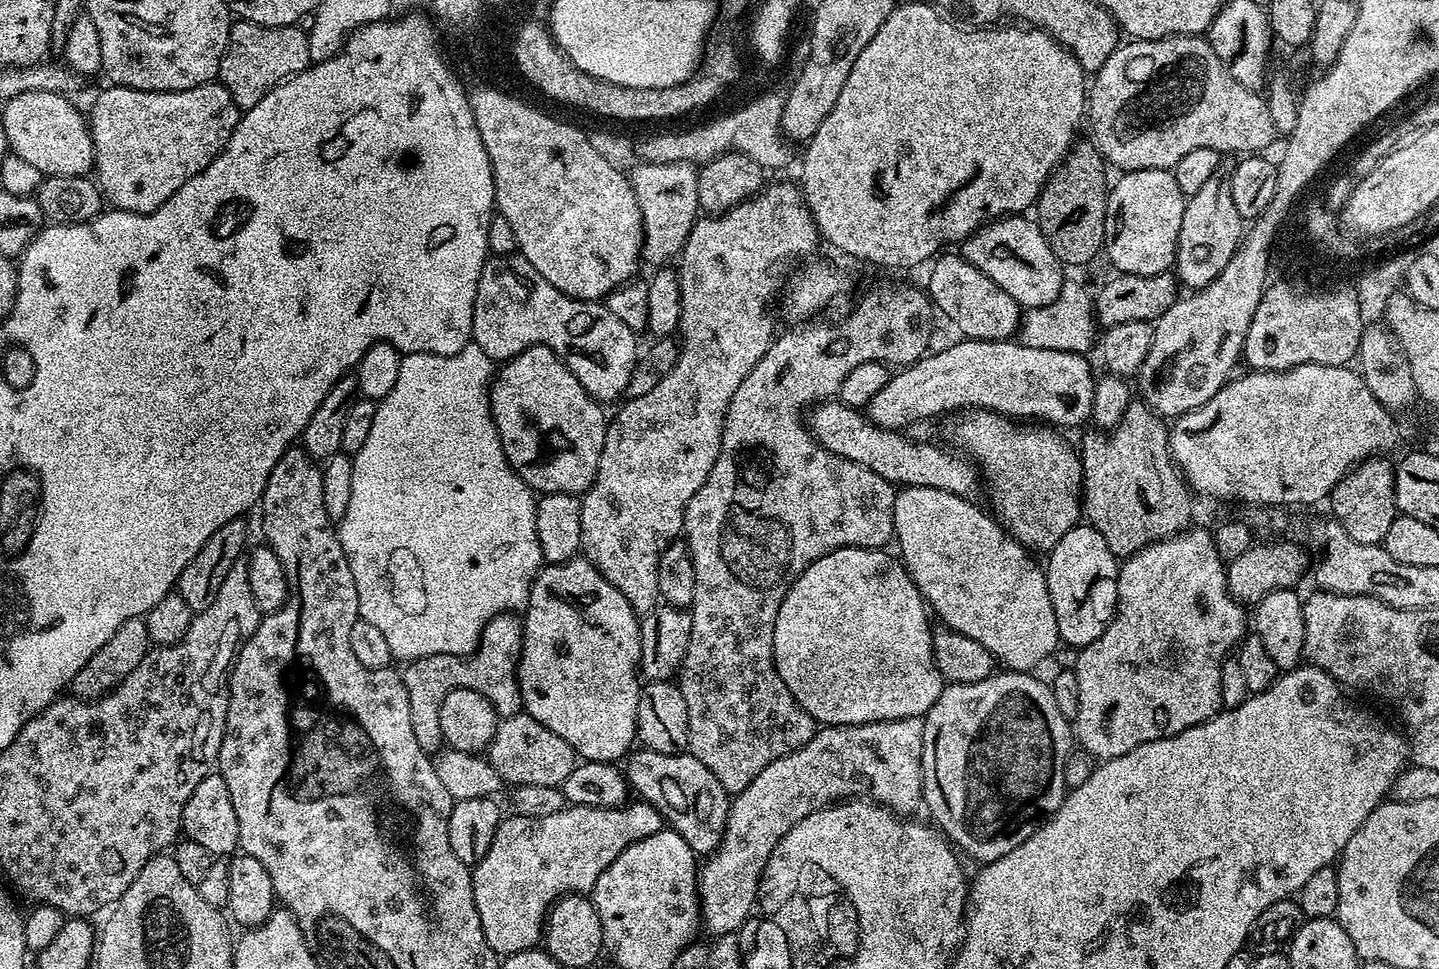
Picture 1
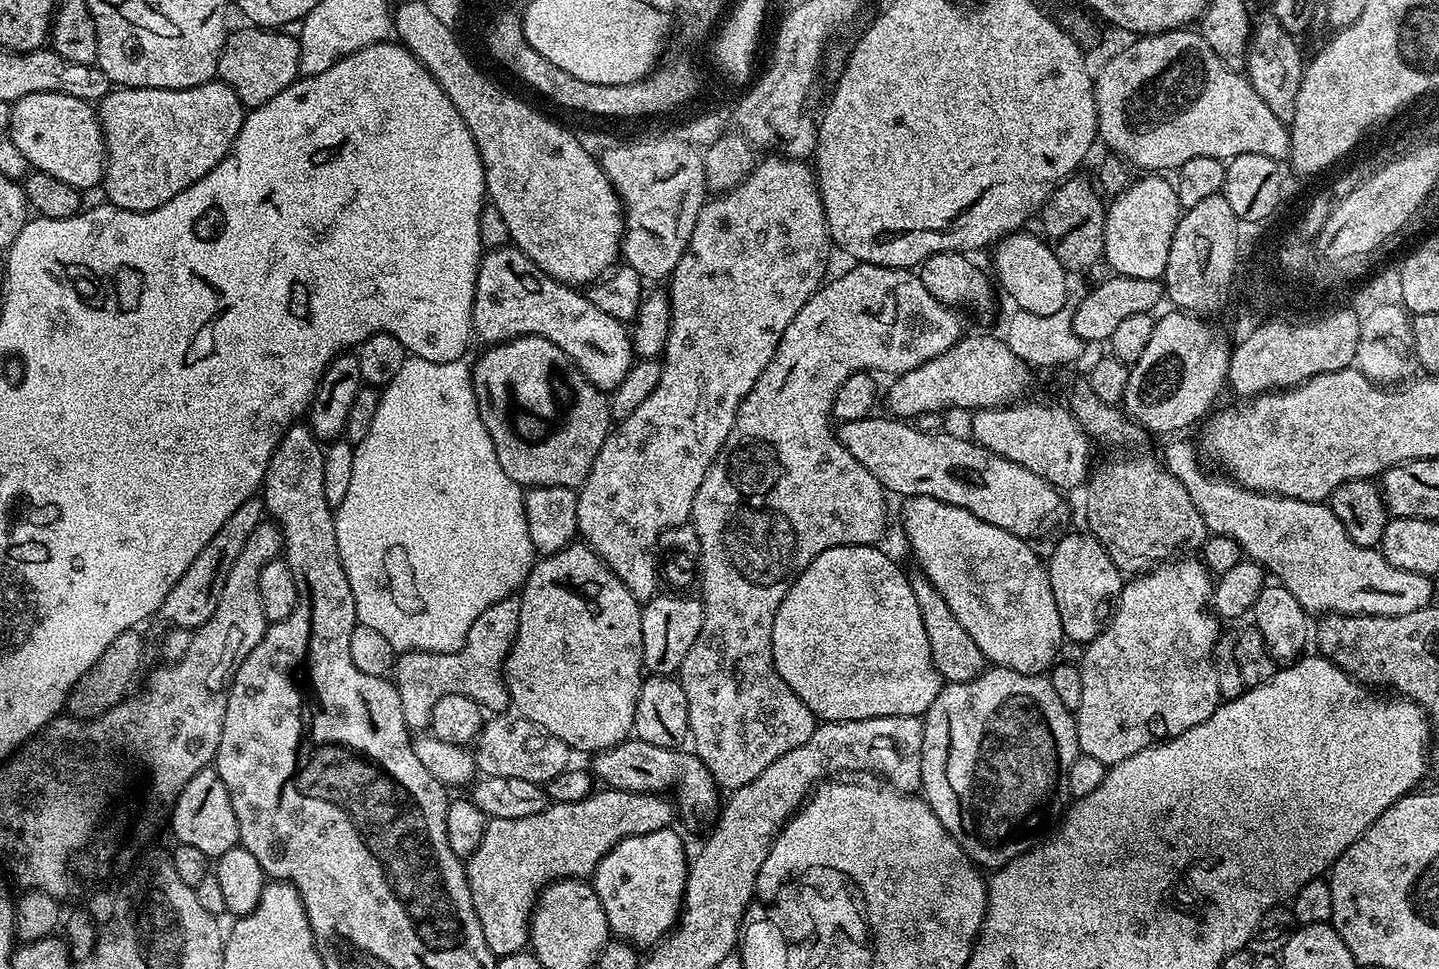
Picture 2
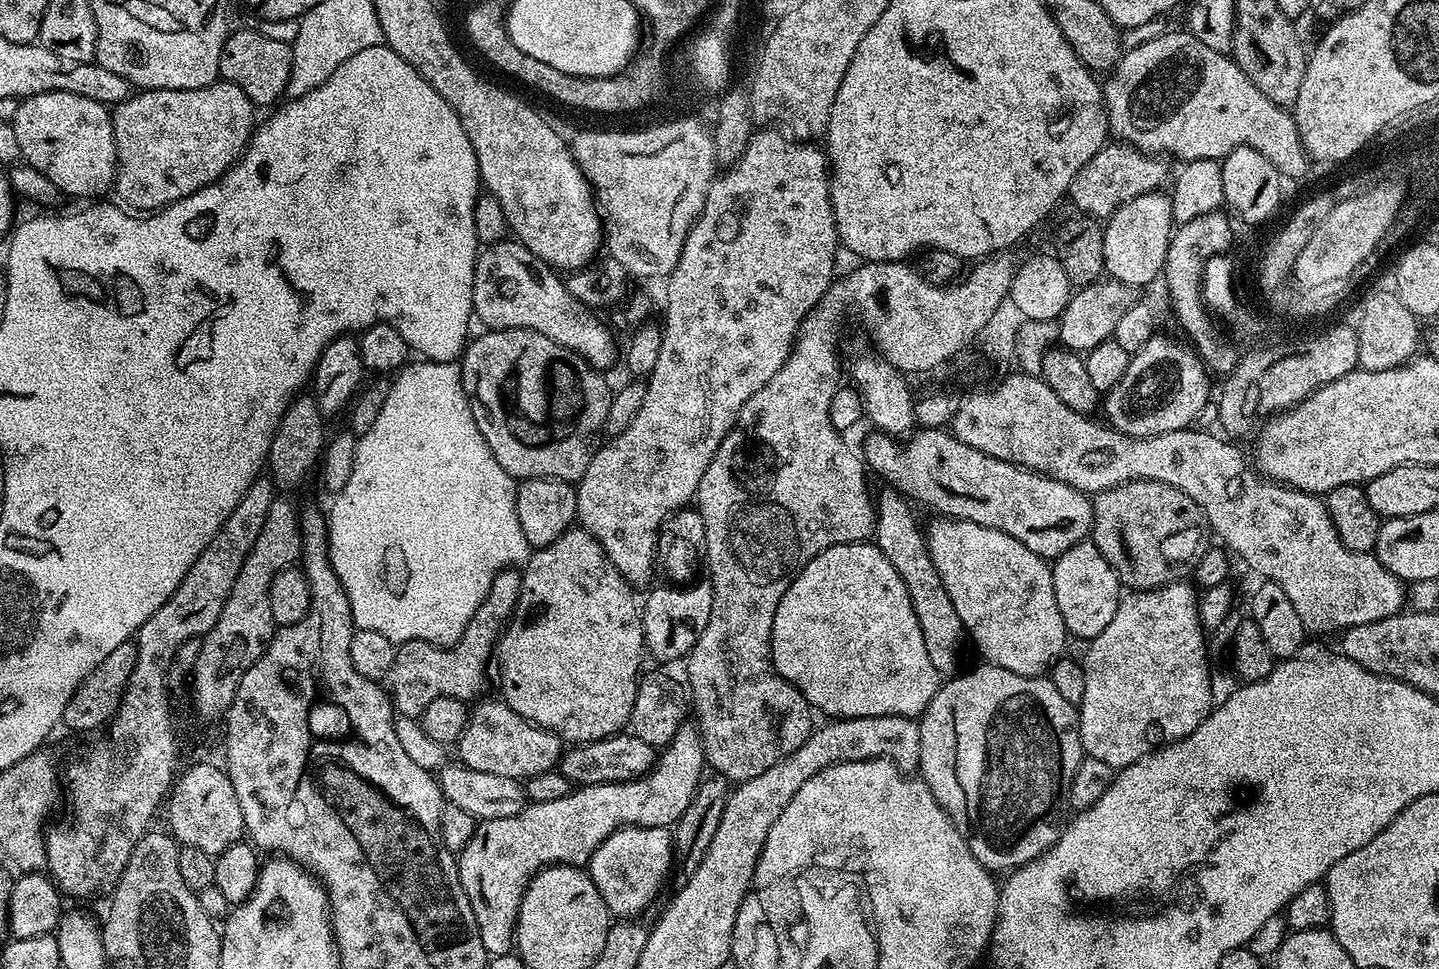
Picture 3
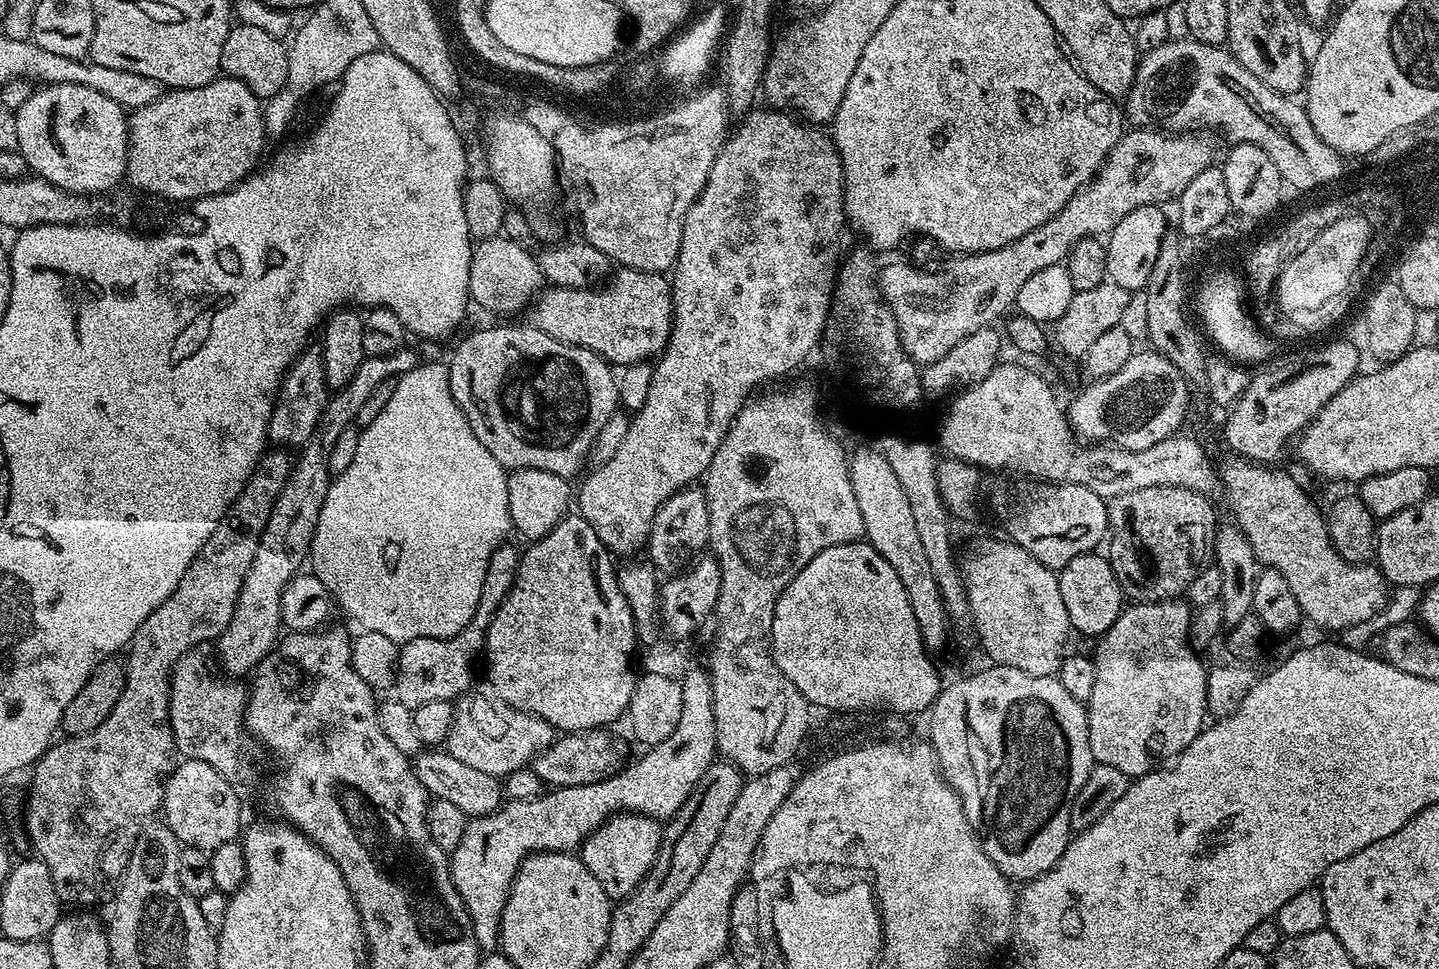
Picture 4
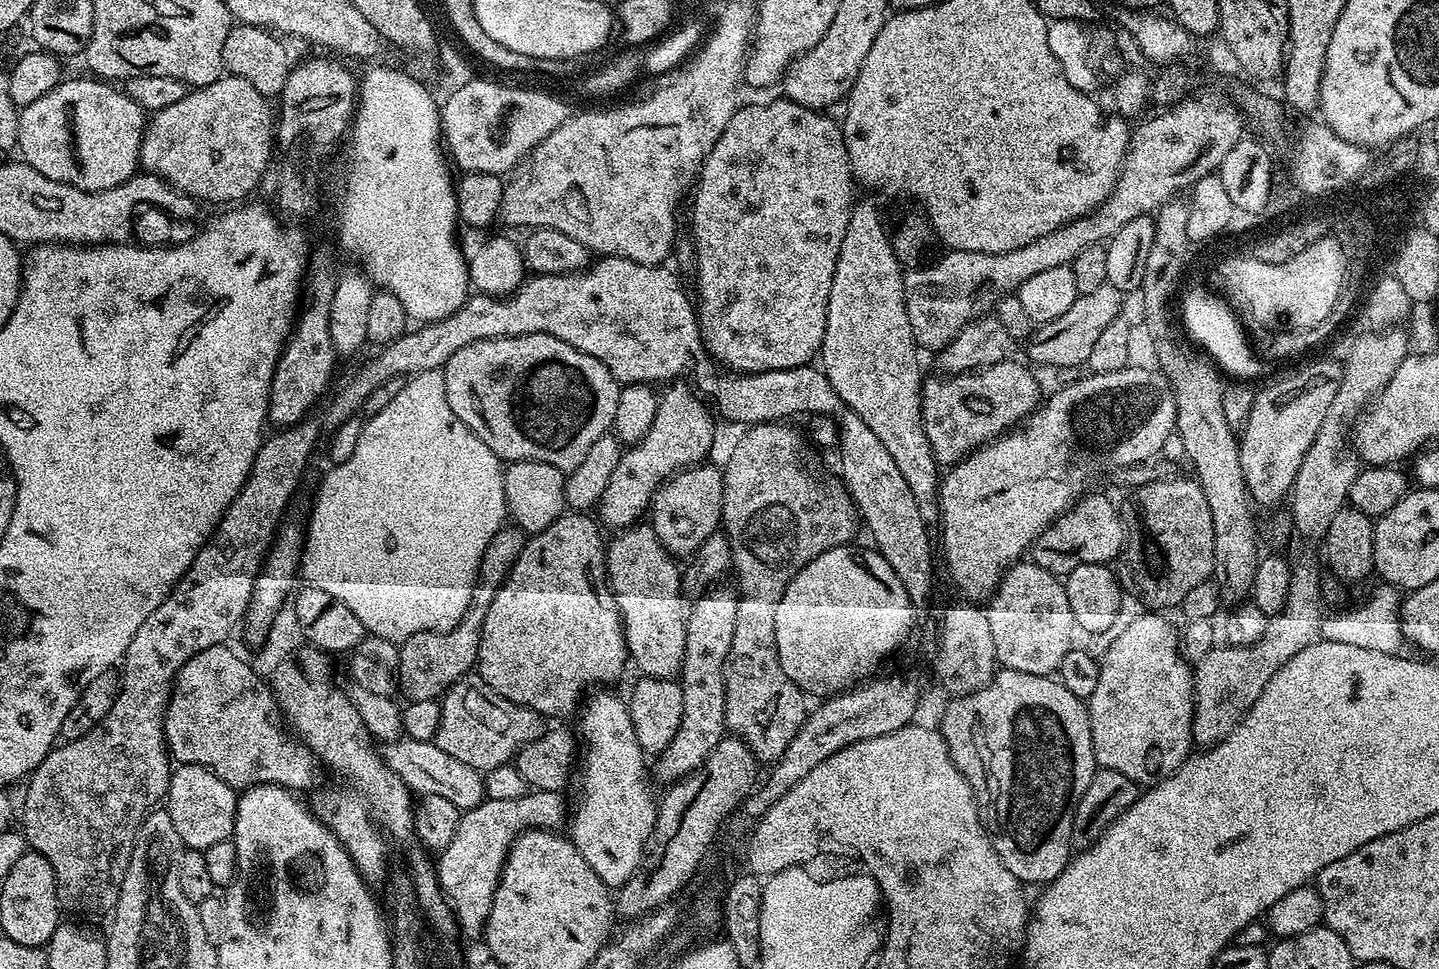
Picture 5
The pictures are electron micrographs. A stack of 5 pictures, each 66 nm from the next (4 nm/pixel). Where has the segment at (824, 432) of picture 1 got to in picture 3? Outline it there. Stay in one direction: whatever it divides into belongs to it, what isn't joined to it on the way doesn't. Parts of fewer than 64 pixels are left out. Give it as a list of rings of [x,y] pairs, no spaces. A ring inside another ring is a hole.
[[[921,427],[915,434],[907,437],[908,448],[895,436],[879,430],[870,432],[864,440],[864,452],[862,451],[865,465],[888,483],[885,485],[903,494],[909,501],[921,500],[922,503],[929,504],[941,517],[969,520],[978,522],[978,526],[1002,530],[1002,534],[1018,538],[1018,542],[1022,542],[1026,550],[1034,550],[1034,554],[1049,562],[1066,554],[1070,546],[1089,539],[1093,521],[1091,499],[1085,493],[1074,490],[1074,486],[1066,486],[1066,482],[1058,482],[1041,472],[1032,472],[990,454],[982,454],[982,450],[966,446],[966,442],[962,442],[943,427]]]

